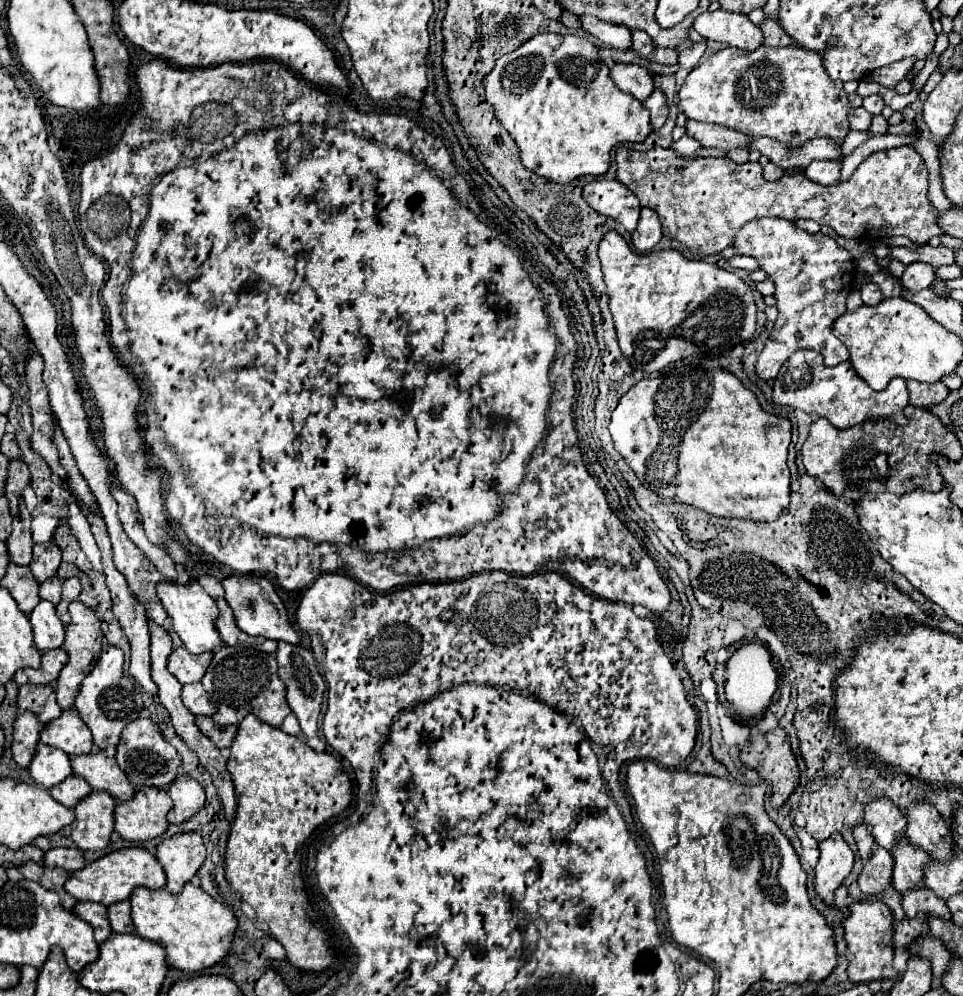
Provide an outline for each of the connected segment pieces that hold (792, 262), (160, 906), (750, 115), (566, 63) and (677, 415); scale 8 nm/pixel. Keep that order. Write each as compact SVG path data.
M759 218L749 222L741 228L733 246L739 252L757 258L759 266L765 268L769 280L775 284L779 318L775 320L775 328L769 332L769 340L755 366L763 380L773 380L779 374L781 364L801 348L821 352L825 366L835 366L849 358L847 346L831 332L831 324L845 312L845 298L853 290L851 280L855 260L847 248L821 232L807 234L805 230L795 228L793 222L781 218Z
M187 882L181 894L169 894L165 888L149 890L137 886L137 890L133 890L133 898L129 900L131 900L131 918L137 934L163 946L165 960L169 966L187 972L199 972L203 968L221 962L227 956L233 932L237 928L233 910L213 900L199 886Z
M795 44L785 48L759 46L753 52L737 48L719 50L687 74L685 84L679 90L679 104L685 116L691 120L721 124L749 136L769 136L783 142L791 150L797 148L797 144L805 144L813 138L833 138L837 142L837 138L845 138L849 132L847 118L851 104L843 90L843 82L829 78L827 70L823 68L821 54Z
M537 34L501 56L485 76L483 86L499 122L517 142L523 166L553 182L571 182L583 174L605 174L609 170L609 152L615 144L643 142L651 134L649 112L631 94L621 92L613 84L609 68L599 60L599 52L589 38L575 34Z
M675 366L657 378L637 382L613 410L609 432L617 452L641 484L663 498L691 504L719 518L753 522L777 520L789 506L791 474L787 468L787 446L791 422L767 414L759 406L755 392L727 370L707 372L695 366Z

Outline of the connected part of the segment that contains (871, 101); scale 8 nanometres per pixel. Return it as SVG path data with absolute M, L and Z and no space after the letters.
M869 96L869 98L863 98L863 108L865 108L869 114L873 114L873 116L881 114L883 106L885 106L885 102L883 102L881 96Z

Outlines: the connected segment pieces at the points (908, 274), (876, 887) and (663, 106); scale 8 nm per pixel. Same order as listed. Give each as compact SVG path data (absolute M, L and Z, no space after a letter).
M915 262L909 264L901 276L903 286L909 288L911 292L919 292L923 288L929 288L931 282L935 280L935 268L925 264L925 262Z
M875 850L859 876L859 888L863 894L875 896L887 890L893 882L893 856L887 850Z
M655 90L645 102L643 102L643 106L651 112L651 128L653 128L653 132L655 130L659 130L661 126L663 126L663 122L667 120L667 100L665 100L665 96L663 96L663 92L661 90Z

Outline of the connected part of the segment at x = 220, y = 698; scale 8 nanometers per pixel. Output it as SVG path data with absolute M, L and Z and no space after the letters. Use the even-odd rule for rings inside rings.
M223 646L213 654L209 670L201 680L209 700L217 708L213 720L217 724L239 724L249 712L253 712L261 722L271 726L281 726L283 718L291 712L285 700L285 686L277 676L275 654L259 652L255 648L231 648Z

